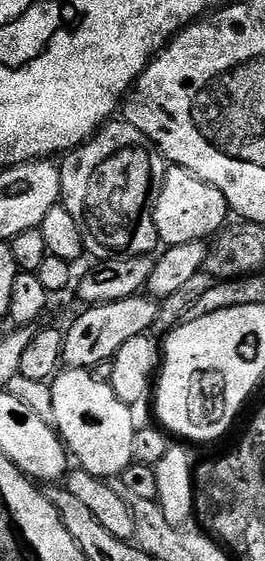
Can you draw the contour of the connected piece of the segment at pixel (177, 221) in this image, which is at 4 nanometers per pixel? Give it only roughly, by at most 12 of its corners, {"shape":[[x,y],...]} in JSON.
{"shape":[[168,165],[155,198],[164,247],[211,240],[228,225],[225,196]]}

